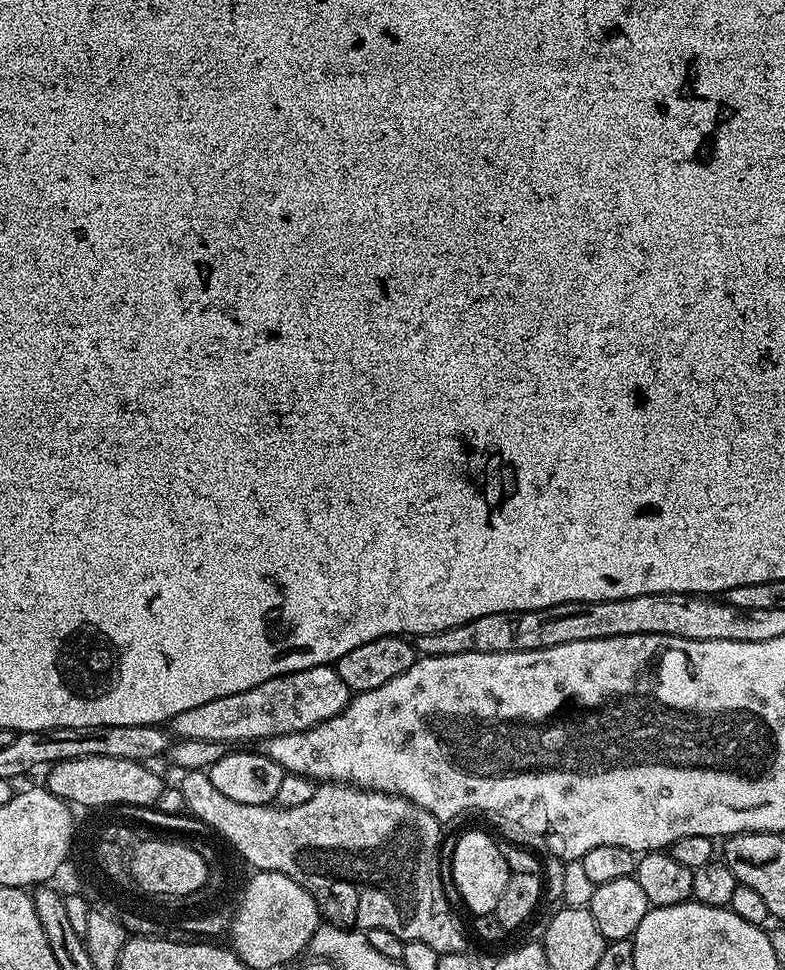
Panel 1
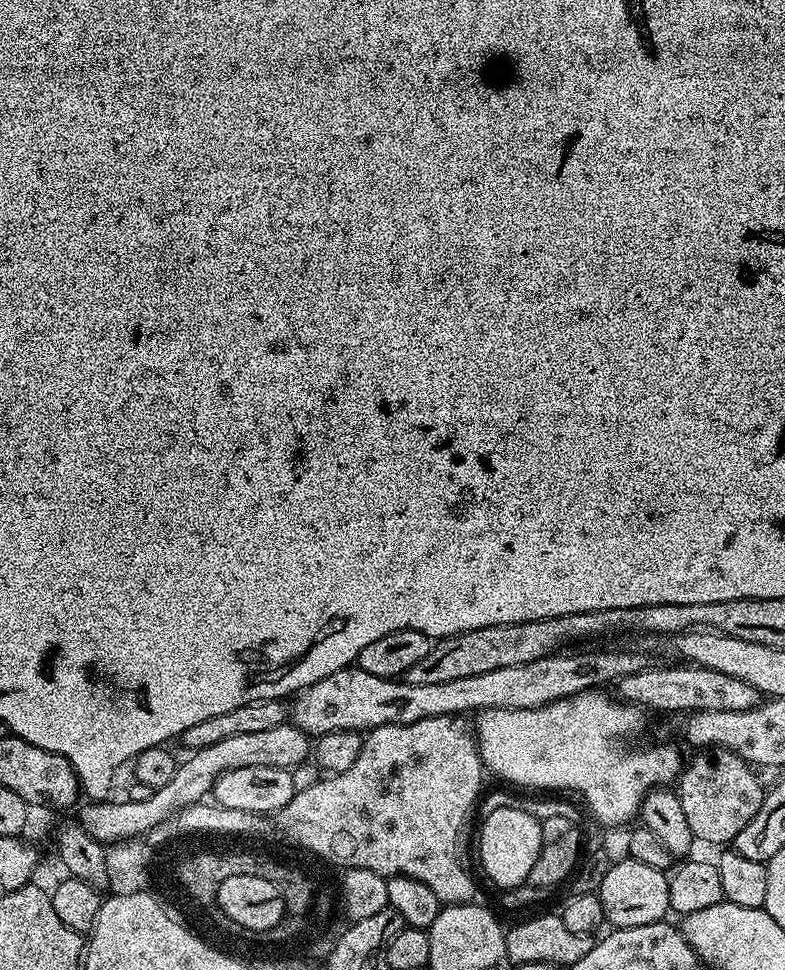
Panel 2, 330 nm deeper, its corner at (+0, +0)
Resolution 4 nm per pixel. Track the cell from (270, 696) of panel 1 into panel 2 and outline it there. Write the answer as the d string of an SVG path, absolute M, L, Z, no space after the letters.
M576 652L564 655L568 654L545 654L522 666L505 666L502 670L490 670L490 674L473 674L471 678L457 678L454 682L429 684L410 684L400 678L378 678L374 674L366 674L366 670L358 666L349 666L295 693L290 704L290 720L309 737L319 738L334 730L364 734L387 724L409 724L422 718L454 716L464 712L474 714L486 708L526 710L578 692L603 689L630 674L638 674L650 664L650 660L640 652Z

